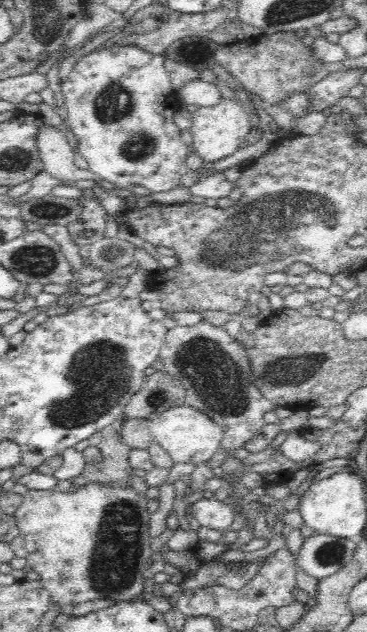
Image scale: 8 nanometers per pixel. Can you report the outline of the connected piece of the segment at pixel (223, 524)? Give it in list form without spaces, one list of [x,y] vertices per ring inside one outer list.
[[[196,497],[190,504],[193,507],[192,514],[199,521],[200,526],[217,530],[221,534],[231,530],[231,524],[236,516],[232,507],[226,502],[218,502],[214,498],[204,500]]]

